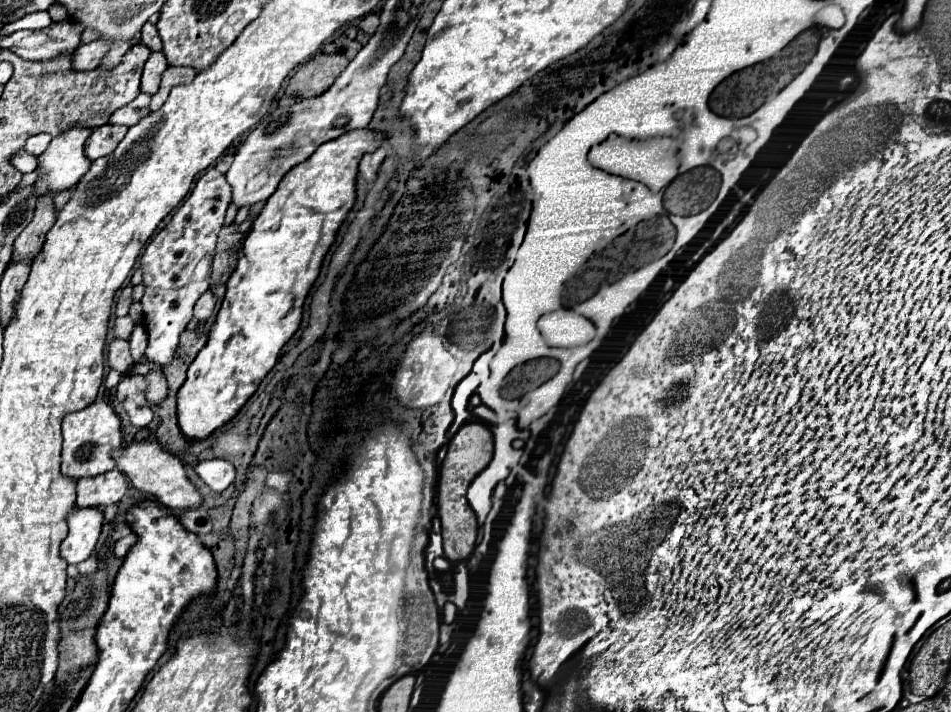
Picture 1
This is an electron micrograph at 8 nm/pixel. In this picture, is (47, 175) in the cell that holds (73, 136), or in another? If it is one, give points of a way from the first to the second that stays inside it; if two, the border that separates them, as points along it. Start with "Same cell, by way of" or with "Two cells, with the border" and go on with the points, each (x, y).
Same cell, by way of (62, 159)

